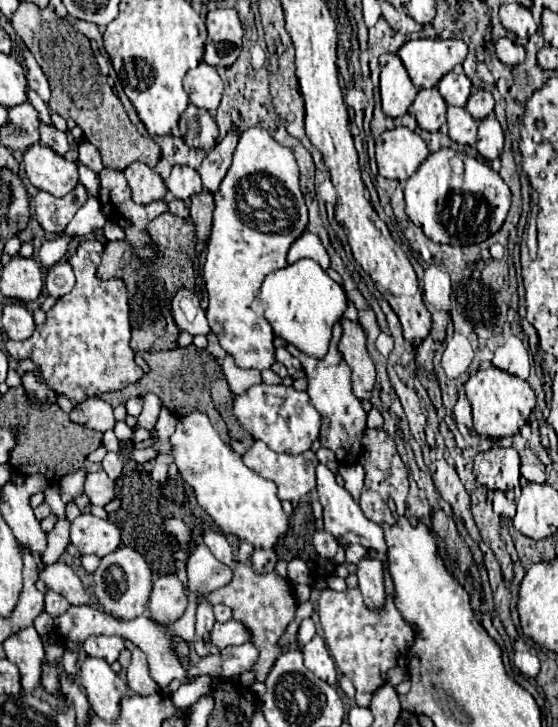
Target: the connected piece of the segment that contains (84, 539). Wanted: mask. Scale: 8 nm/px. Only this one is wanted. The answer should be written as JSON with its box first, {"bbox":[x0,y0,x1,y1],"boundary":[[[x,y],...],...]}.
{"bbox":[70,514,120,558],"boundary":[[[80,514],[70,522],[70,542],[80,550],[80,554],[96,554],[104,558],[114,552],[120,544],[120,530],[94,514]]]}

